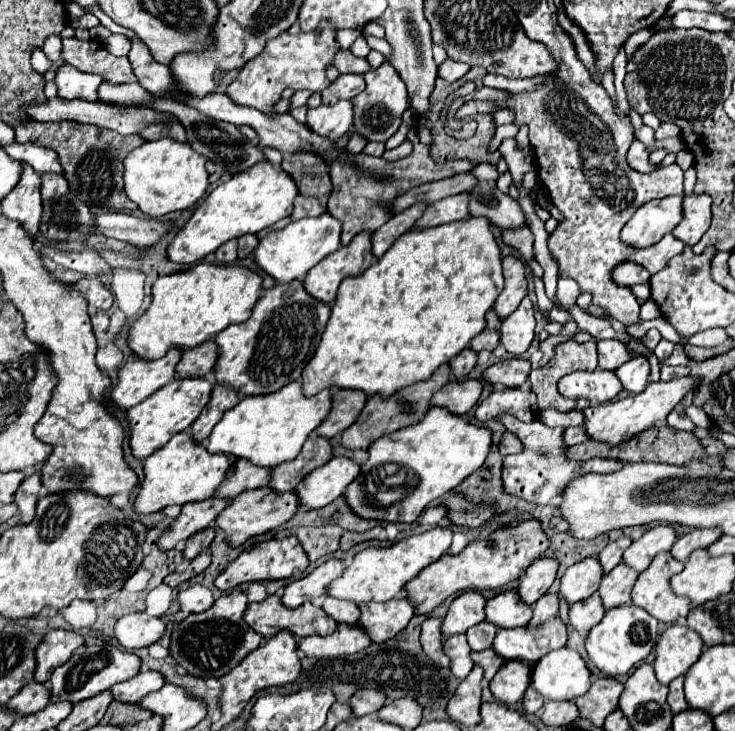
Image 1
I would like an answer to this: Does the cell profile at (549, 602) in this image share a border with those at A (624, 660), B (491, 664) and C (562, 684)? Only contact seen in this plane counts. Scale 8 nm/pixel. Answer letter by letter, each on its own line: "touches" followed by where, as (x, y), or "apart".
A: apart
B: apart
C: apart

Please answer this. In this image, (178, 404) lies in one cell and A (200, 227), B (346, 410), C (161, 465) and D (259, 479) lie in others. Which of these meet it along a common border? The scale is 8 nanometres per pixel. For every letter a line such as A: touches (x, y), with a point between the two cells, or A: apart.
A: apart
B: apart
C: touches (166, 442)
D: apart

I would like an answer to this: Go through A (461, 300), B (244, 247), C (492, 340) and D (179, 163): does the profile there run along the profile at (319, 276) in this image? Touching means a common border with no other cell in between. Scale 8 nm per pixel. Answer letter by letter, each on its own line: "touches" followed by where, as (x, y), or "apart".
A: touches (348, 276)
B: apart
C: apart
D: apart

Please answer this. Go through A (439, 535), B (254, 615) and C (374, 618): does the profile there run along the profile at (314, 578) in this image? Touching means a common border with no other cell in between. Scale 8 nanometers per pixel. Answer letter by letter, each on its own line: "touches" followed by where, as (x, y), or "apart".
A: touches (335, 579)
B: touches (290, 606)
C: apart

